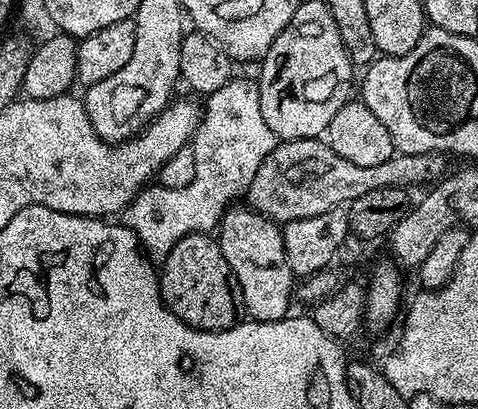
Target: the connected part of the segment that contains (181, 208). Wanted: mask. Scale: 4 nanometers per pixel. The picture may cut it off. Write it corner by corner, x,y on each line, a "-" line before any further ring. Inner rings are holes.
233,77
226,86
207,97
206,109
201,113
200,122
190,141
194,154
195,174
190,183
180,187
166,187
161,184
150,184
141,189
139,195
127,205
121,213
121,223
139,238
148,258
162,264
170,250
190,233
211,233
219,227
225,212
239,195
245,195
254,174
276,148
278,143
275,134
270,130
262,116
260,85
255,79

